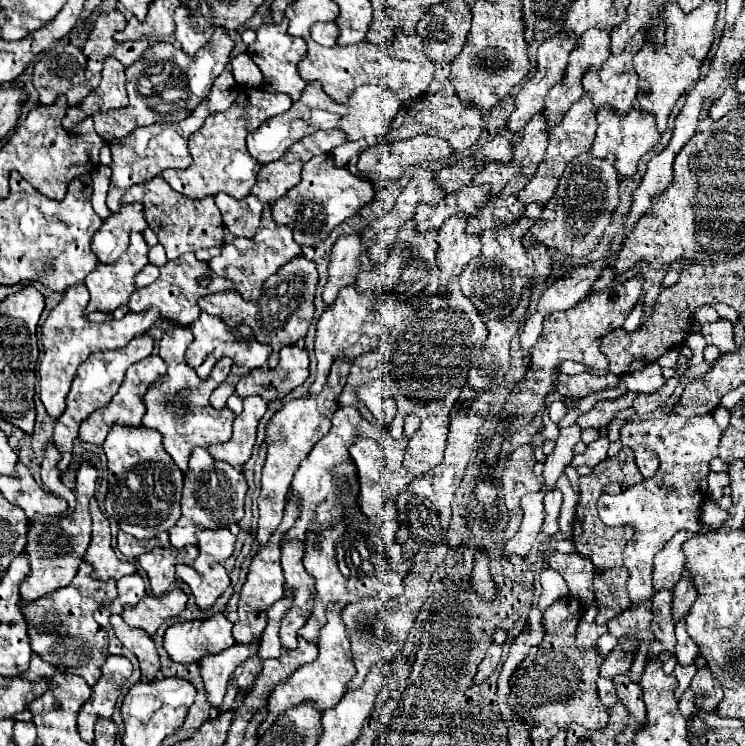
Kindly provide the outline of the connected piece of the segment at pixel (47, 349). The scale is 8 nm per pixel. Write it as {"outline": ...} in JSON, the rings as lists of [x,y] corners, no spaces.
{"outline":[[[73,285],[67,289],[59,305],[49,313],[41,327],[43,335],[43,359],[39,365],[39,375],[41,375],[41,401],[51,415],[51,419],[59,419],[61,413],[65,411],[65,397],[69,393],[71,381],[75,377],[75,371],[79,363],[83,363],[91,353],[95,351],[105,351],[105,349],[121,349],[125,347],[133,337],[139,333],[149,333],[151,329],[157,327],[161,321],[159,309],[145,309],[141,313],[127,313],[121,321],[113,319],[109,323],[91,323],[89,319],[83,317],[83,309],[89,303],[89,293],[85,285]]]}

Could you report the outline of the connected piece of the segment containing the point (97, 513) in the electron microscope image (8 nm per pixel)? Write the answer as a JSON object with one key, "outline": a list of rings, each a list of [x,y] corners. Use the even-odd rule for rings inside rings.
{"outline":[[[91,499],[91,517],[93,517],[93,535],[87,553],[83,555],[83,561],[87,561],[93,567],[91,577],[99,581],[107,579],[121,579],[123,575],[133,575],[135,565],[121,561],[113,547],[111,547],[111,531],[109,521],[103,515],[103,511],[97,505],[97,499]]]}

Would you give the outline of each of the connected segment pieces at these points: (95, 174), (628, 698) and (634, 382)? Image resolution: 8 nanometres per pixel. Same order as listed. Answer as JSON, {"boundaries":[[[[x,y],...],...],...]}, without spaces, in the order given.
{"boundaries":[[[[97,165],[97,167],[91,171],[91,177],[93,177],[93,209],[95,209],[95,213],[105,221],[105,219],[111,215],[109,207],[105,205],[111,169],[105,167],[105,165]]],[[[619,675],[619,677],[615,677],[613,681],[615,681],[615,689],[617,689],[619,701],[627,707],[629,715],[635,717],[639,729],[643,729],[643,725],[647,723],[647,713],[645,713],[643,693],[641,693],[639,685],[637,685],[637,683],[631,683],[627,675]]],[[[651,363],[641,371],[623,375],[623,381],[627,385],[627,391],[633,393],[655,393],[665,383],[661,375],[661,367],[657,363]]]]}

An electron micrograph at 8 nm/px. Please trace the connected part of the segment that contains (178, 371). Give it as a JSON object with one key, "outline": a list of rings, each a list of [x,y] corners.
{"outline":[[[171,327],[163,335],[159,343],[159,357],[167,361],[167,379],[147,391],[147,413],[143,417],[145,427],[157,429],[163,435],[163,449],[171,455],[171,459],[183,473],[187,473],[189,469],[187,463],[195,447],[207,449],[213,443],[227,443],[231,439],[231,427],[235,419],[235,413],[231,409],[215,411],[209,403],[209,395],[227,379],[233,361],[227,357],[219,359],[211,377],[207,381],[201,381],[197,373],[189,365],[185,365],[185,353],[192,340],[193,335],[187,327]]]}

